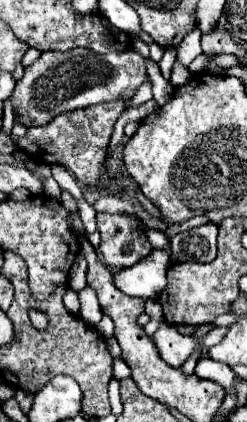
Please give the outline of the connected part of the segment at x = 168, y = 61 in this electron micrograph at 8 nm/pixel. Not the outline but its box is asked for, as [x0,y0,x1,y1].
[158,48,177,82]

